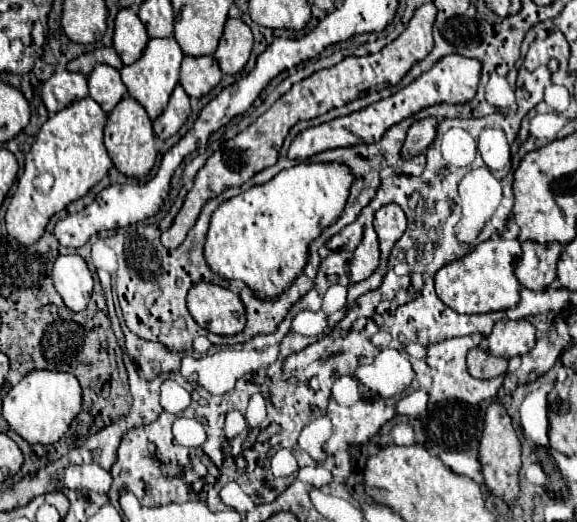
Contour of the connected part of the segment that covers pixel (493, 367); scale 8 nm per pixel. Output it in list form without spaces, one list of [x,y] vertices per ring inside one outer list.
[[[480,346],[472,348],[468,352],[468,372],[474,378],[496,378],[506,374],[508,370],[508,358],[494,356],[488,350],[482,350]]]

